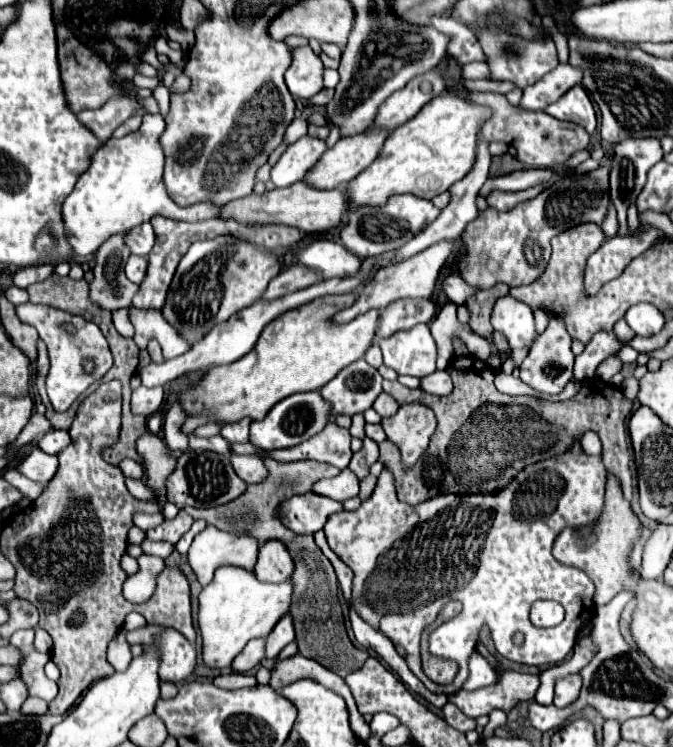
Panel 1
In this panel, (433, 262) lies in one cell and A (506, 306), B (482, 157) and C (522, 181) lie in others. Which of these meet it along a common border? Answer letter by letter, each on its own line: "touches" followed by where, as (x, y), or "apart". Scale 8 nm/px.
A: apart
B: touches (422, 250)
C: apart

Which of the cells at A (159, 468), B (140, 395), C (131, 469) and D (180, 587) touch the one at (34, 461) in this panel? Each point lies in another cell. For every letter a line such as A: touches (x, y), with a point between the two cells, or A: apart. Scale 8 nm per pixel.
A: apart
B: apart
C: apart
D: touches (56, 470)

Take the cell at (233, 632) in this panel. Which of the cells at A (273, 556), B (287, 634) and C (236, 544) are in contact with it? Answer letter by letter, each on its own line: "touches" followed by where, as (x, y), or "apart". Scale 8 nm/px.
A: touches (266, 581)
B: touches (275, 624)
C: touches (226, 565)

